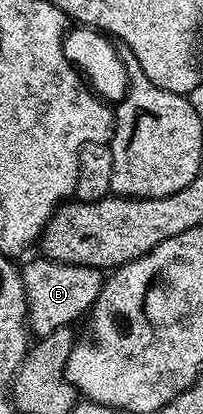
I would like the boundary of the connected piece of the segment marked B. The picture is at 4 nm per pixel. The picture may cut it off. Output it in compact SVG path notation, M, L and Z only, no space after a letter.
M36 256L33 262L23 263L22 273L28 301L30 330L37 339L44 338L63 326L76 324L80 317L83 319L91 311L100 295L102 274L93 266L75 266Z

